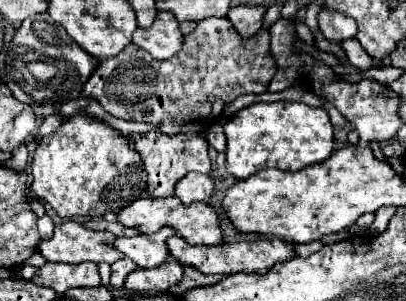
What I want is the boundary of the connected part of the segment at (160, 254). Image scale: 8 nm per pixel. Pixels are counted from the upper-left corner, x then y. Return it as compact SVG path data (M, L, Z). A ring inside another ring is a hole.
M163 227L157 233L151 235L137 235L137 237L117 237L113 241L113 247L121 251L127 259L135 261L143 269L157 267L167 261L169 251L167 251L167 237L171 237L175 231L171 227Z

